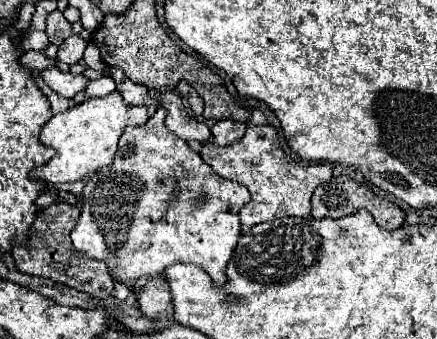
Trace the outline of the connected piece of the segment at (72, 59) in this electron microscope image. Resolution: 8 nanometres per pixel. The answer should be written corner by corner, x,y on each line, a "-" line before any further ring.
70,35
60,47
58,47
58,53
56,53
56,61
62,61
66,65
72,65
72,63
78,63
84,55
84,49
86,49
86,41
78,35

